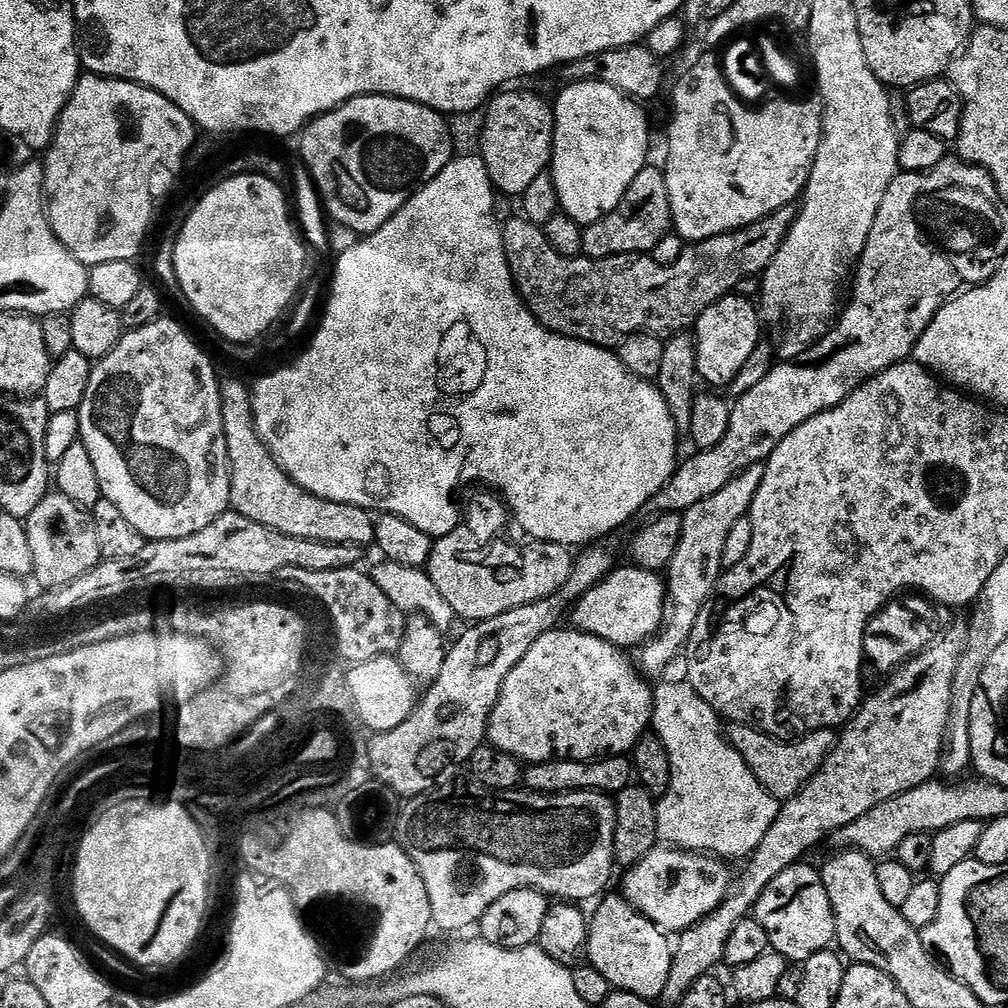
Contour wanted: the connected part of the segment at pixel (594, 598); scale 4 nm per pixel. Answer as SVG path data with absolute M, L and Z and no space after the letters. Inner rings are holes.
M617 566L576 603L571 609L570 620L579 631L602 638L619 648L636 650L664 627L669 608L666 580L661 573L635 566Z

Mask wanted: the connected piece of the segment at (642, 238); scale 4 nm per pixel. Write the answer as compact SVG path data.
M645 166L640 171L620 205L611 214L584 228L583 255L591 260L601 260L611 256L650 254L654 246L658 246L658 242L669 235L672 228L672 203L664 177L665 169L652 167Z

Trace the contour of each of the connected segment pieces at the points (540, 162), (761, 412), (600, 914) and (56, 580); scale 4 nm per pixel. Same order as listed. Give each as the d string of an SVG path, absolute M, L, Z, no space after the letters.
M512 90L501 91L483 113L484 133L480 136L479 151L497 193L520 198L530 186L530 182L534 182L534 178L549 171L556 113L549 101L547 104L542 97L535 96L532 92L508 91Z
M878 210L878 218L874 218L874 226L870 230L870 238L866 242L864 252L858 258L855 265L856 285L852 288L852 301L848 309L839 315L834 326L829 327L826 335L817 340L807 351L800 355L799 362L780 362L772 367L770 374L754 386L754 390L748 390L732 404L732 417L730 418L730 430L726 438L713 448L705 448L697 451L697 456L692 456L688 461L681 463L675 474L662 486L658 494L648 503L647 511L652 514L683 514L690 510L690 506L698 506L710 494L718 494L738 474L742 474L750 466L764 464L770 454L790 433L798 430L802 422L822 414L826 410L836 408L849 396L855 388L860 388L867 380L874 379L879 372L885 372L890 366L903 364L911 357L916 349L916 343L922 338L922 334L930 326L930 322L938 314L942 305L948 303L965 287L964 276L956 264L939 264L931 254L916 256L912 262L912 256L906 254L906 250L896 250L898 232L886 234L892 226L890 216L886 210Z
M605 895L595 905L596 913L591 913L588 921L587 963L598 970L598 974L604 975L615 991L659 1001L666 990L666 978L670 978L673 941L669 933L639 912L625 896L612 895Z
M59 490L49 491L42 502L34 506L34 514L28 516L26 525L33 554L32 576L44 590L66 586L100 564L98 530L91 511L81 508L74 498L68 498Z

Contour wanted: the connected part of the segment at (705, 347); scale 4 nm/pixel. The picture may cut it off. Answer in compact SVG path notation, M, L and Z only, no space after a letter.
M735 294L723 296L696 319L696 357L700 378L705 385L713 384L716 387L713 389L716 390L724 390L732 385L742 366L746 366L746 362L750 362L750 358L761 347L760 324L762 325L762 316L757 305L749 297Z

